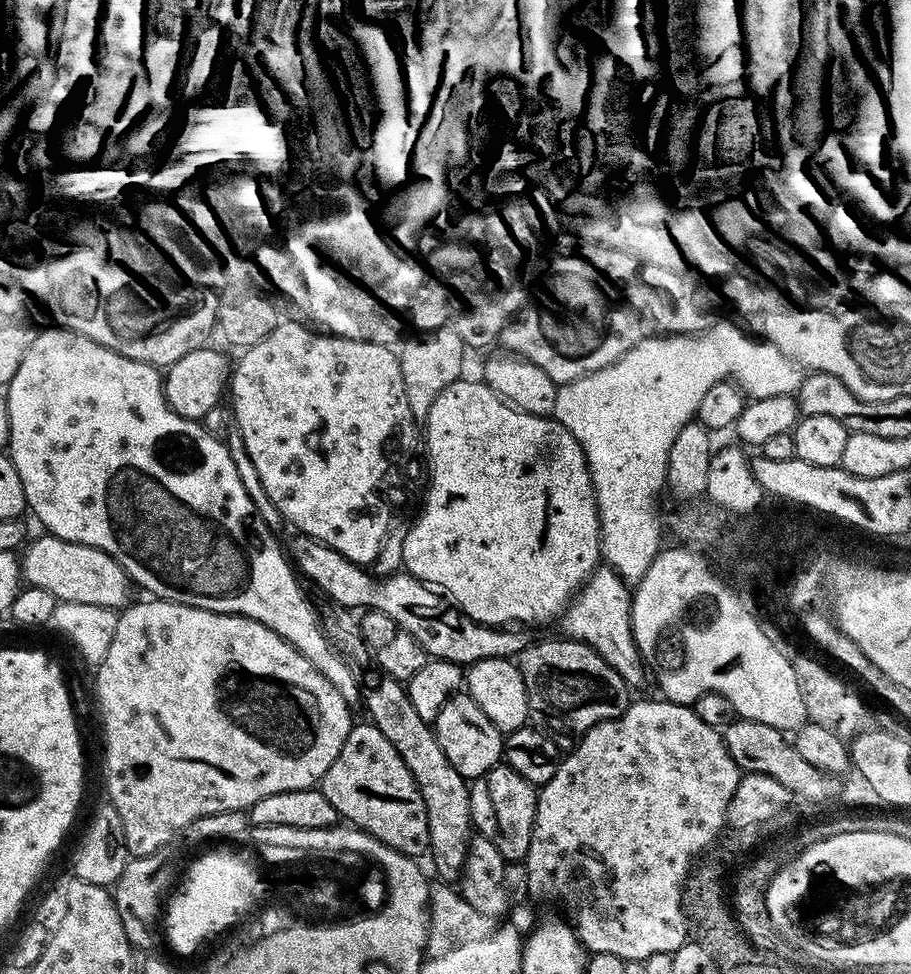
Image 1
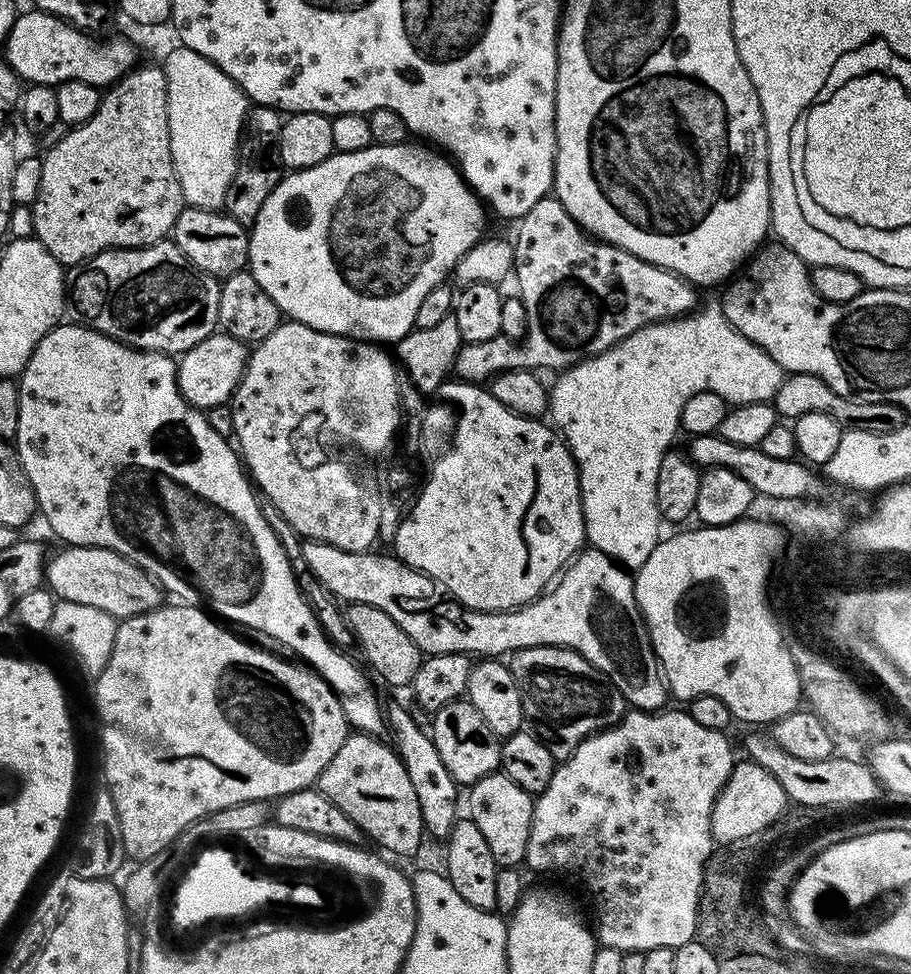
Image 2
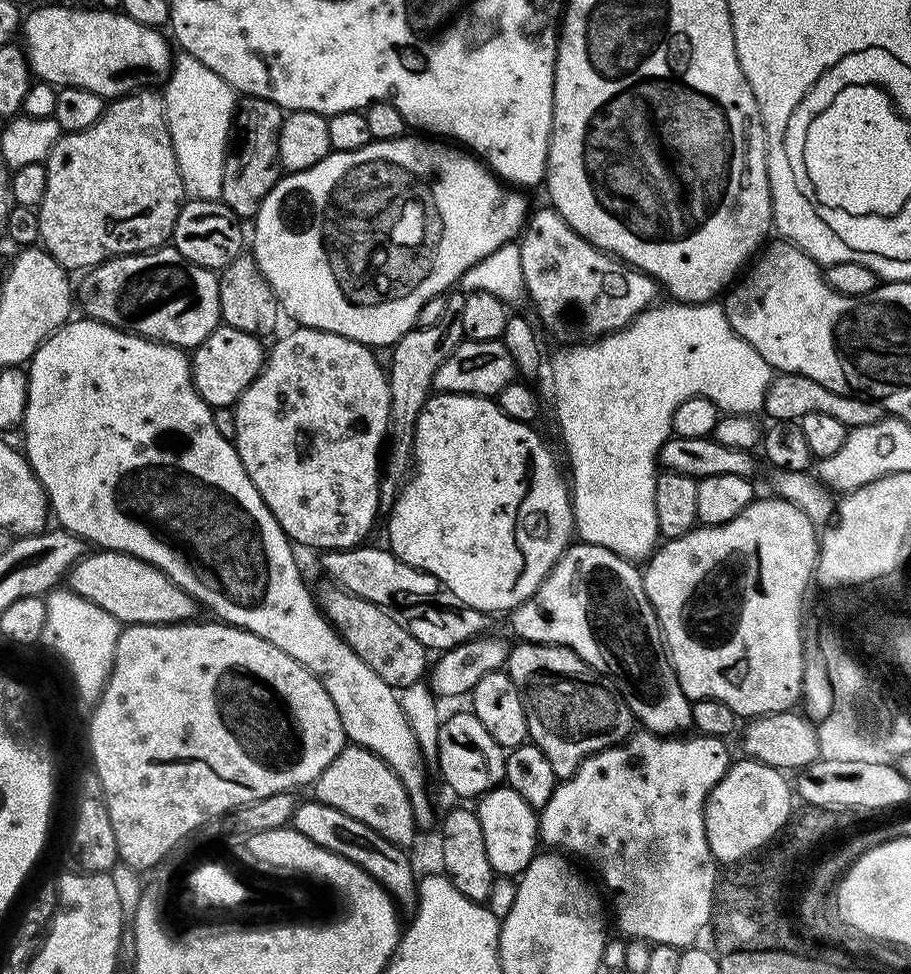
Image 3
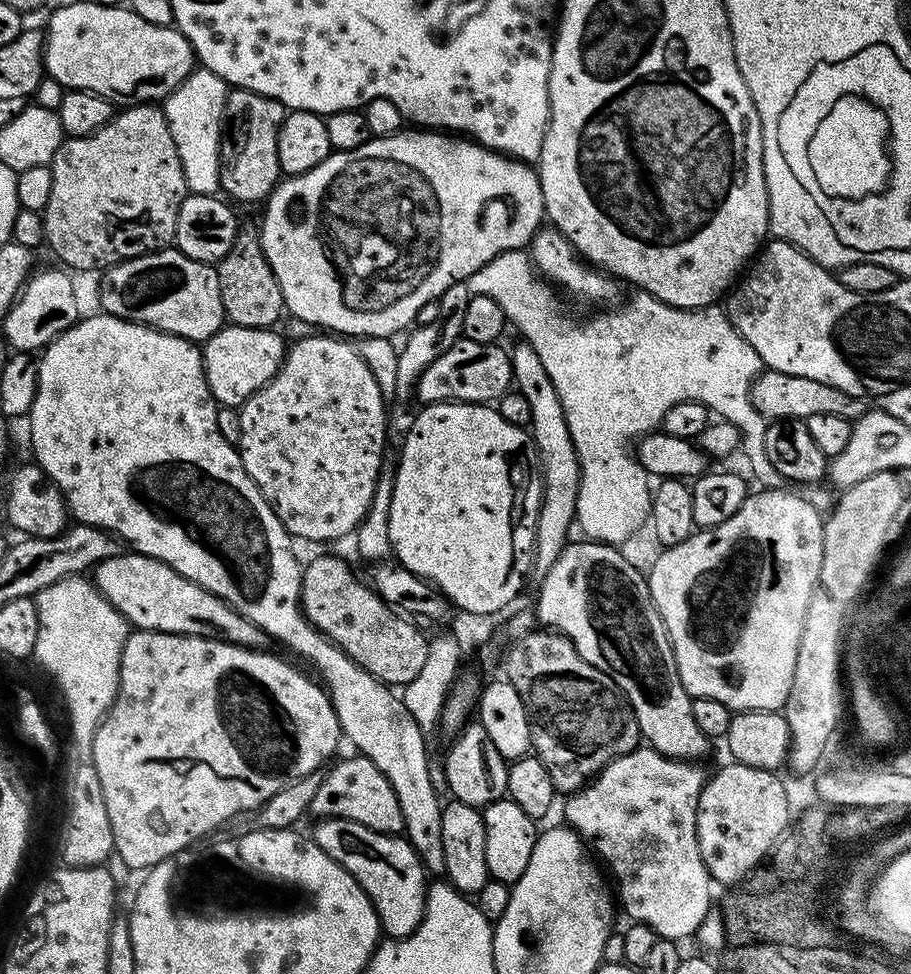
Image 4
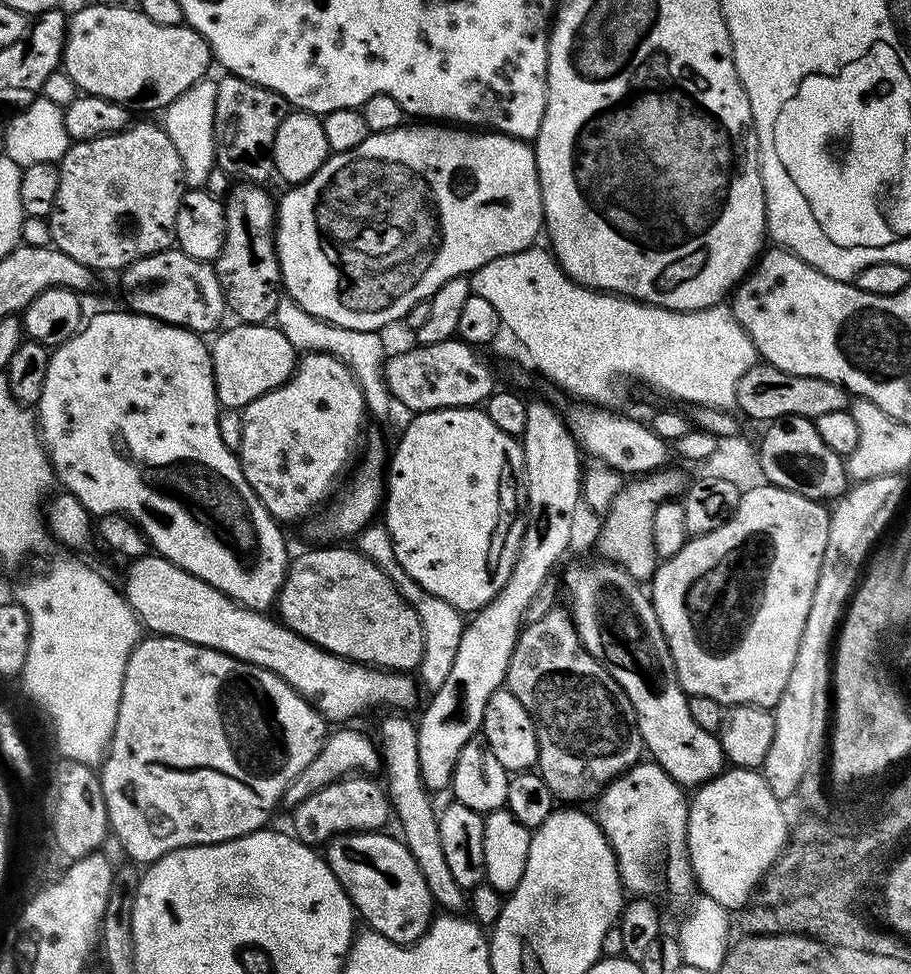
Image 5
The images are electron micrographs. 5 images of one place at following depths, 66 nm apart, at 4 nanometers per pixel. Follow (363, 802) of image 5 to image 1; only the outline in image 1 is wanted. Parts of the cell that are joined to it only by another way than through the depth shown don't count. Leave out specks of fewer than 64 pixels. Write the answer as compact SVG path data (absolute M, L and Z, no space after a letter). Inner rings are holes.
M371 722L353 723L350 734L338 750L338 758L330 762L330 770L319 782L320 793L334 806L337 817L351 827L361 828L378 842L413 858L429 851L430 826L426 822L426 802L418 794L418 786L406 770L406 762L398 758L398 750Z

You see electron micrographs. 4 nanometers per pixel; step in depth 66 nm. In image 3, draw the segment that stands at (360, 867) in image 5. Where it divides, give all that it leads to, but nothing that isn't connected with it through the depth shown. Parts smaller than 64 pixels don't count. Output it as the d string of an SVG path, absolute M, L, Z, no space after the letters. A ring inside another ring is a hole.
M308 798L305 804L304 801L297 803L296 809L292 812L291 827L297 828L304 839L318 842L318 846L344 856L350 862L365 868L388 889L397 905L412 906L417 903L416 872L408 861L409 853L394 842L382 838L382 834L370 830L370 826L362 826L358 818L350 818L350 814L342 814L342 810L334 810L334 806L326 806L314 798Z

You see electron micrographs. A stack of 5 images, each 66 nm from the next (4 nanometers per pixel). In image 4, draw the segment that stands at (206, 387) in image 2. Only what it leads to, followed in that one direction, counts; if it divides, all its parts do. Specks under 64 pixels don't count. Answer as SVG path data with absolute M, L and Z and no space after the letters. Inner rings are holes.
M229 323L203 341L204 377L217 405L239 409L259 388L272 381L286 351L285 337L279 334L272 328L247 328Z

